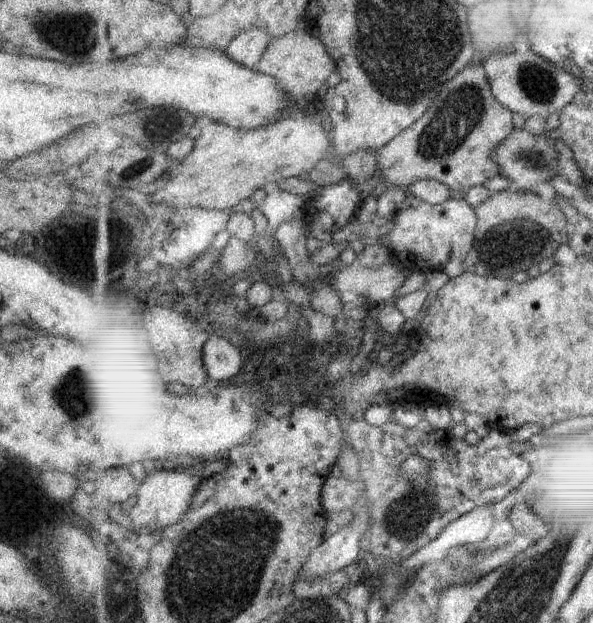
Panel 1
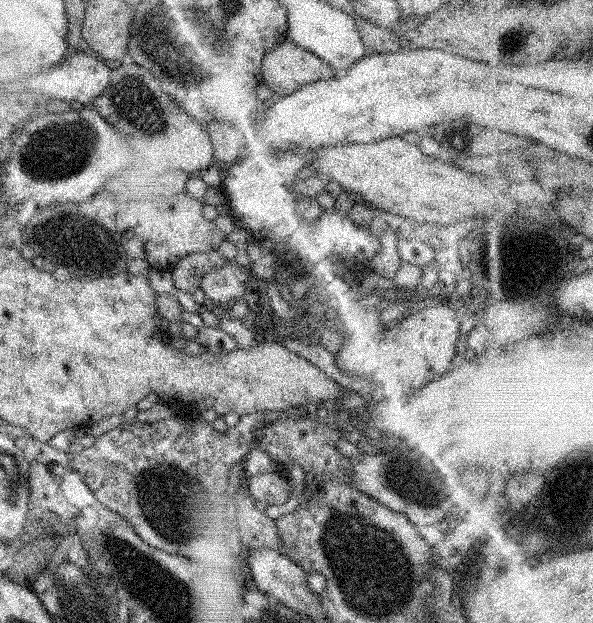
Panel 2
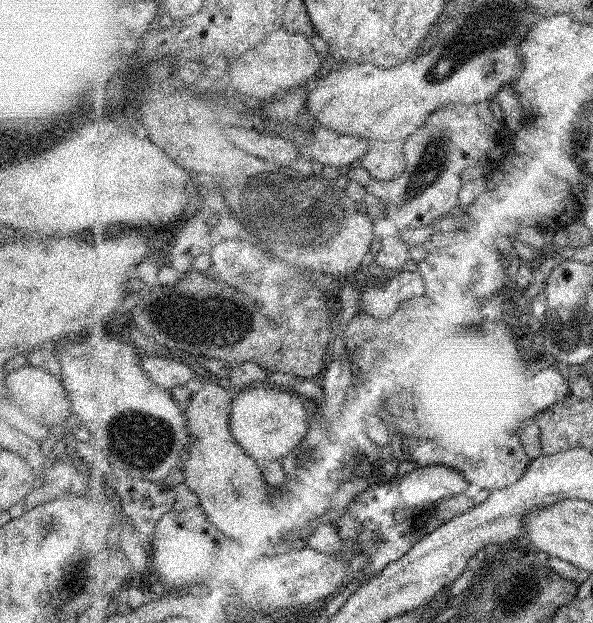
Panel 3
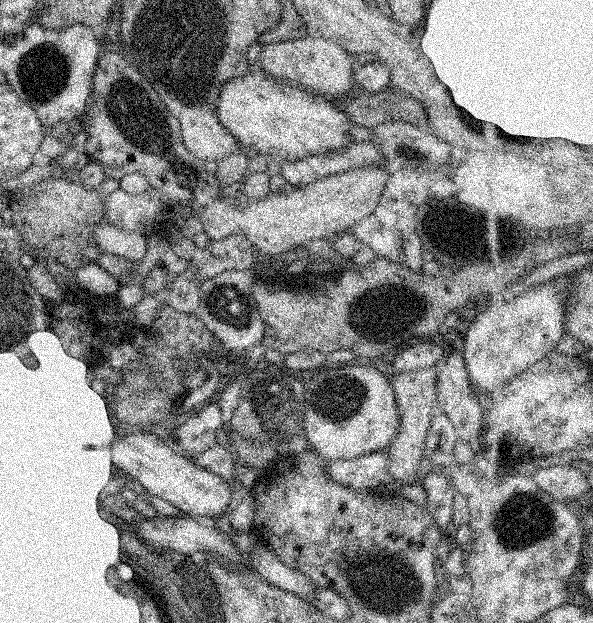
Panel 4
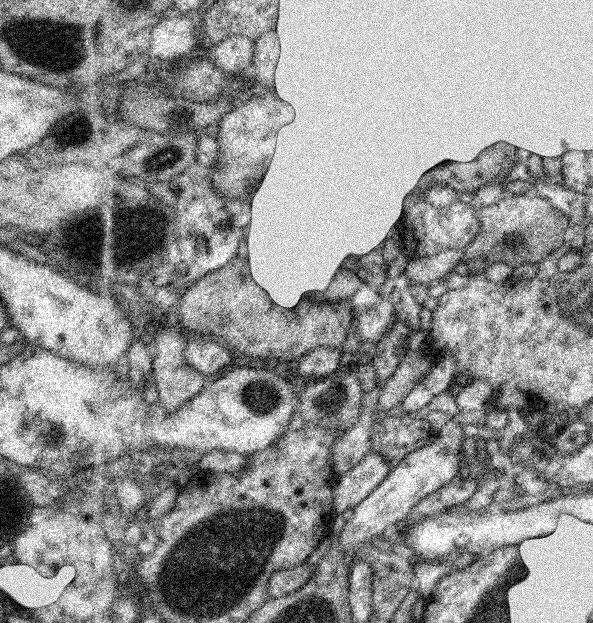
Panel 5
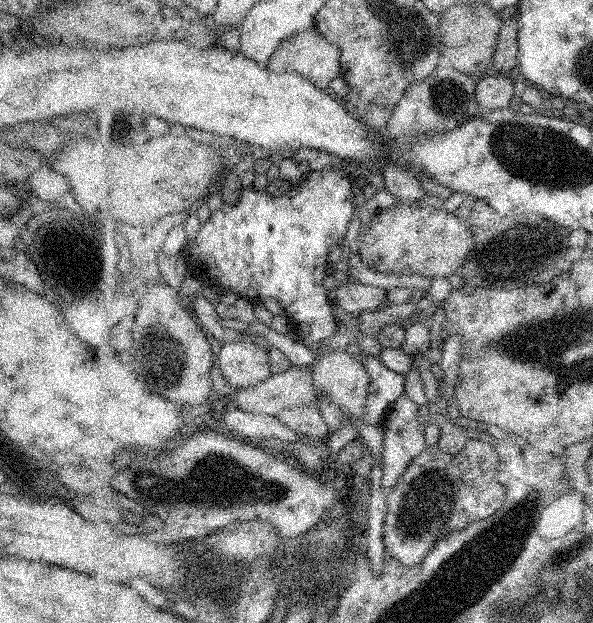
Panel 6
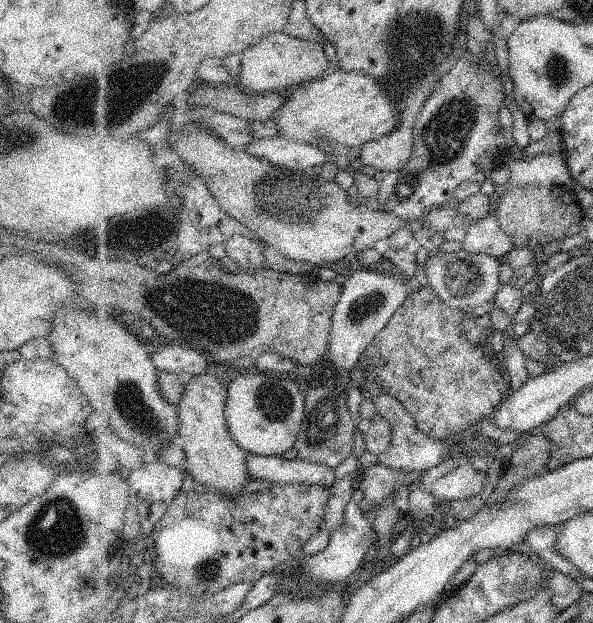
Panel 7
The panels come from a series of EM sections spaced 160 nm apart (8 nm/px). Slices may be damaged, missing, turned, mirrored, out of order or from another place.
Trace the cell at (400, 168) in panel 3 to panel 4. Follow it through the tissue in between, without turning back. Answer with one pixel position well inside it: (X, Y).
(185, 23)

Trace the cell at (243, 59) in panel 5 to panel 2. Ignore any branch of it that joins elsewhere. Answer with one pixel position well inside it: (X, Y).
(329, 34)

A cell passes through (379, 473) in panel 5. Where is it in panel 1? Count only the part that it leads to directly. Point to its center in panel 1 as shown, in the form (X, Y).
(338, 494)

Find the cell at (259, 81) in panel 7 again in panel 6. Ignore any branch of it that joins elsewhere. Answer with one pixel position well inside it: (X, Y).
(310, 54)

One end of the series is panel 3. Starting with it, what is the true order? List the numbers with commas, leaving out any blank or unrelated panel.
3, 7, 4, 5, 1, 2, 6

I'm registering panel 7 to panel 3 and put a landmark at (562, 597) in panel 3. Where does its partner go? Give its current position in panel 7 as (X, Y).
(558, 602)

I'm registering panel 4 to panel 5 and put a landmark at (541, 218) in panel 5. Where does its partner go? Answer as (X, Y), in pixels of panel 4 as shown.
(44, 207)

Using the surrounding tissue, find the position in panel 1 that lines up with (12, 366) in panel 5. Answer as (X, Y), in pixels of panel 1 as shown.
(13, 360)

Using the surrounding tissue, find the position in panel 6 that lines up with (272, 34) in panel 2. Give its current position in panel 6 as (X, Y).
(326, 22)

